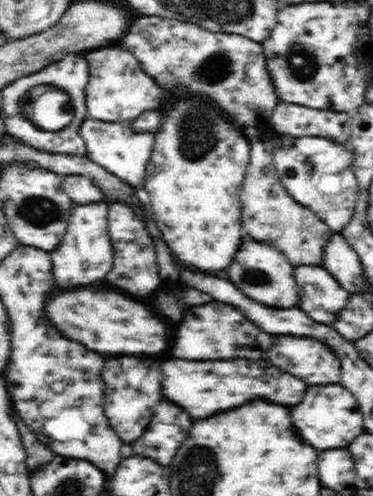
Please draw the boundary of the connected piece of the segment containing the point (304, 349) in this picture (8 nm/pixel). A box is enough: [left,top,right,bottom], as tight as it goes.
[273,336,339,384]

